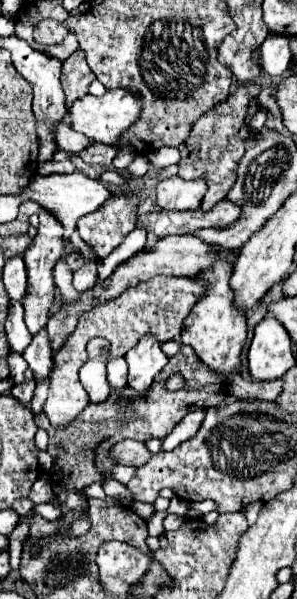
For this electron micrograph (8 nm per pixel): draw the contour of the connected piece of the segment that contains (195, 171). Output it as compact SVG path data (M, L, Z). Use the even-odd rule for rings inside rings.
M256 82L240 84L236 92L228 96L224 106L216 106L212 114L206 114L204 118L200 118L200 122L196 122L196 126L192 128L192 134L188 136L188 140L178 144L178 150L180 150L178 176L184 180L204 178L208 184L206 198L202 200L204 212L208 212L216 202L224 200L228 190L236 182L236 168L238 168L240 158L244 156L244 150L246 150L244 142L250 132L248 120L250 120L250 114L256 114L260 110L256 102L258 92L260 92L260 86Z

